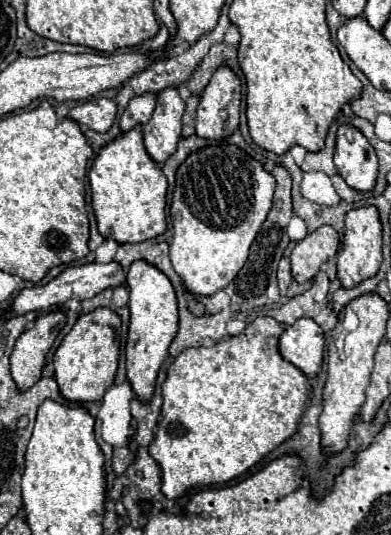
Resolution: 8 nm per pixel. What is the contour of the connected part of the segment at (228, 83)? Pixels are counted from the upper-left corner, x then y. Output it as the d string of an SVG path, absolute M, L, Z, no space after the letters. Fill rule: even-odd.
M221 66L201 94L195 134L207 140L231 136L239 126L241 82L229 66Z

